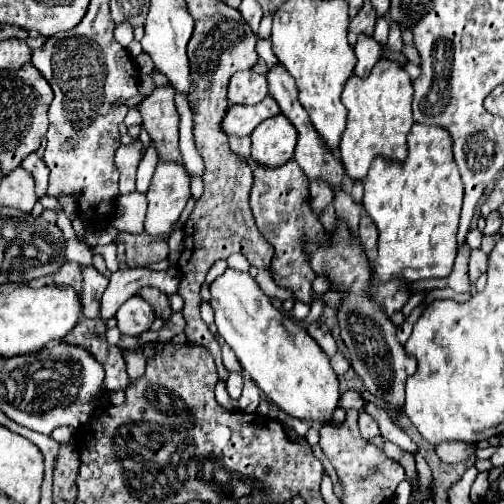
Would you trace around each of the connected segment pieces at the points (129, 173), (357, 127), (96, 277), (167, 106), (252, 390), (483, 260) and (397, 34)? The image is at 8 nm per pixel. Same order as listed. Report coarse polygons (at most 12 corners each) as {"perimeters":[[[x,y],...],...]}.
{"perimeters":[[[141,141],[121,145],[113,163],[119,165],[119,191],[135,191]],[[381,59],[343,89],[345,175],[407,159],[409,75]],[[93,265],[83,273],[83,315],[99,317],[101,295],[109,283]],[[175,89],[139,103],[159,159],[181,163]],[[247,373],[239,409],[253,413],[261,401],[261,391]],[[481,249],[471,251],[469,279],[487,271],[489,255]],[[389,23],[387,47],[403,49],[401,27]]]}

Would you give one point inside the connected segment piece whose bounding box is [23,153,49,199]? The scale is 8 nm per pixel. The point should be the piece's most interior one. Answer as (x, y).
(35, 166)

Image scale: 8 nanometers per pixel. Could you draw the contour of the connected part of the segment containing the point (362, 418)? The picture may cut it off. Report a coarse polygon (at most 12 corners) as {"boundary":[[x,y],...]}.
{"boundary":[[365,411],[359,415],[359,429],[365,439],[379,435],[379,425]]}

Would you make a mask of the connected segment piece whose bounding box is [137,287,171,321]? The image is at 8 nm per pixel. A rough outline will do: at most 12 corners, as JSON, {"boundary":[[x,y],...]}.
{"boundary":[[143,287],[143,297],[157,317],[167,321],[171,317],[169,299],[165,293]]}

